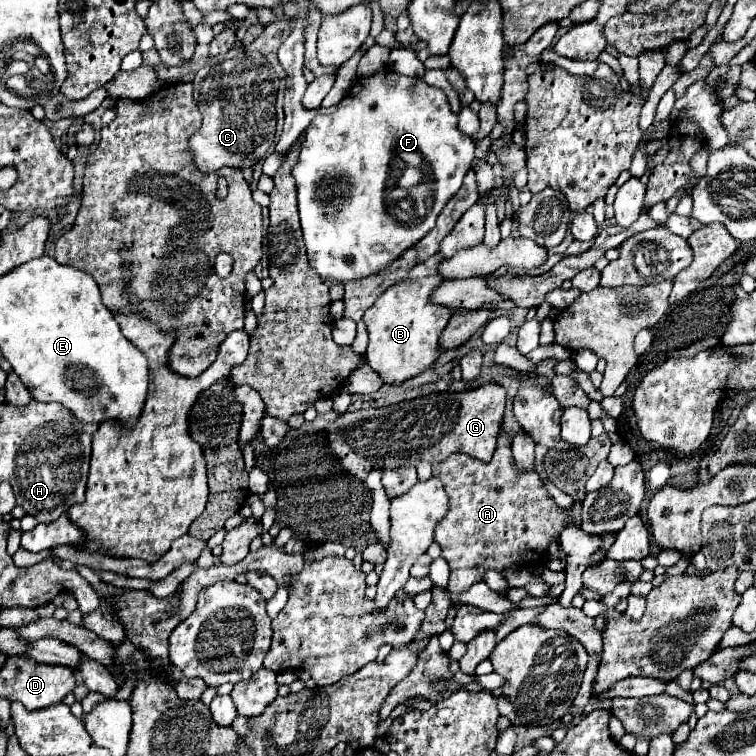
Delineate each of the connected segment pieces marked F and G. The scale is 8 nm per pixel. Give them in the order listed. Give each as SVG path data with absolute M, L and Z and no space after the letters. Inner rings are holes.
M387 67L379 69L377 73L373 73L369 77L361 77L353 85L351 93L347 93L345 99L335 107L335 111L331 111L331 115L315 115L315 119L311 121L311 125L307 129L299 161L293 167L293 177L297 181L299 217L301 217L301 229L303 229L303 237L305 237L307 255L309 255L309 265L317 271L317 275L333 277L339 281L367 277L371 273L385 269L407 247L421 241L435 227L435 219L441 213L443 205L459 191L465 173L471 169L473 159L475 159L475 149L477 149L475 141L457 129L457 115L451 111L449 99L443 89L427 85L421 77L407 77L407 75L395 73L393 69L387 69Z
M487 383L471 391L431 393L381 409L347 411L327 427L329 447L341 459L343 469L355 477L363 477L369 469L415 467L421 459L443 461L451 453L467 453L487 463L497 445L505 395L501 385Z

